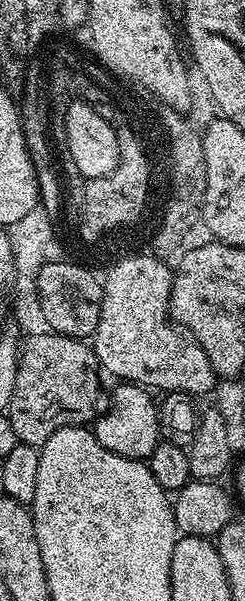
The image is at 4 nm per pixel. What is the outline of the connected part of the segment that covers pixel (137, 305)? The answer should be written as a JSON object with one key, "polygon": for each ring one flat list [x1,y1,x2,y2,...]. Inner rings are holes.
{"polygon":[[128,260,124,261,124,264,118,264,113,275,115,286,106,296,97,330,91,338,98,366,104,372,106,369,111,376,117,377,113,379,120,379,122,382,134,385,144,385,150,391,161,389,162,394,198,395,197,393,211,392,213,384,218,384,219,381,217,374,213,372,213,364,209,362,203,347,199,347,199,343,193,336,182,332,169,316,173,269,163,269,155,260]]}

